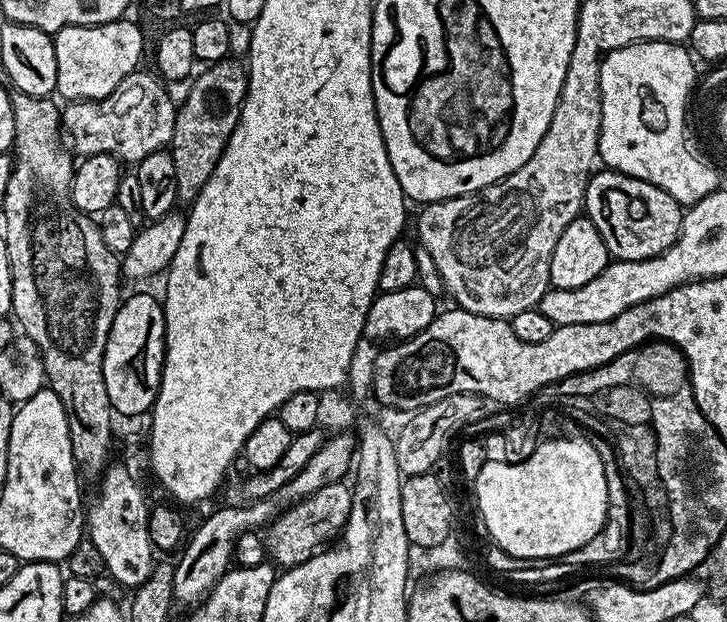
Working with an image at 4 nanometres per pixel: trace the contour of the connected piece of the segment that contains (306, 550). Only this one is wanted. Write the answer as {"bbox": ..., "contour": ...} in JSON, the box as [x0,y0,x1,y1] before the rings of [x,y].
{"bbox":[266,483,352,570],"contour":[[[347,483],[331,484],[287,508],[266,529],[266,552],[273,565],[287,570],[306,562],[343,533],[352,505],[352,489]]]}

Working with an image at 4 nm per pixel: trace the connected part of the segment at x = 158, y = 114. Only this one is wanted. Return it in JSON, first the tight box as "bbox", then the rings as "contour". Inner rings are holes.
{"bbox":[62,71,178,162],"contour":[[[144,71],[130,73],[106,98],[74,100],[63,105],[62,124],[67,139],[77,153],[80,151],[81,157],[106,154],[121,162],[139,162],[146,154],[169,147],[178,104],[172,101],[171,94],[163,88],[165,85],[151,71]]]}

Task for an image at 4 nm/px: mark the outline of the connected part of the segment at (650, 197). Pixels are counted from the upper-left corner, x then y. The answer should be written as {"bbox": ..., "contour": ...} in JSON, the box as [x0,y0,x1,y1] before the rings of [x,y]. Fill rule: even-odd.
{"bbox":[583,170,685,260],"contour":[[[611,170],[597,171],[589,179],[583,211],[594,222],[598,234],[602,234],[609,257],[616,260],[649,260],[660,256],[678,238],[685,213],[666,190]]]}

